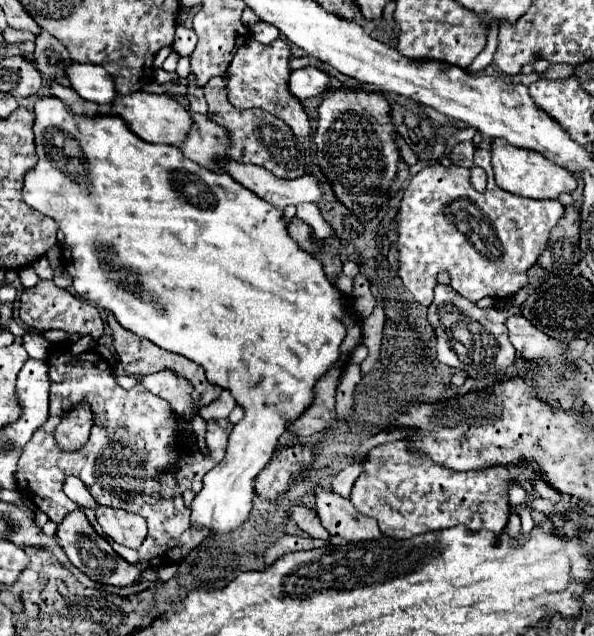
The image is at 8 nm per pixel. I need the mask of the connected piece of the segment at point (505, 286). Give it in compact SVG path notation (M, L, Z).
M487 149L475 151L475 165L483 167L487 173L487 191L477 193L469 181L469 169L465 167L443 167L433 163L411 177L409 187L403 193L397 223L397 251L399 251L399 277L403 285L413 293L415 301L423 307L429 307L434 298L437 273L447 271L451 275L453 289L467 297L469 301L479 301L483 297L491 299L509 299L519 289L527 287L531 281L527 271L535 265L537 257L547 245L551 229L563 217L563 205L557 199L527 199L499 189L493 181L491 153Z

